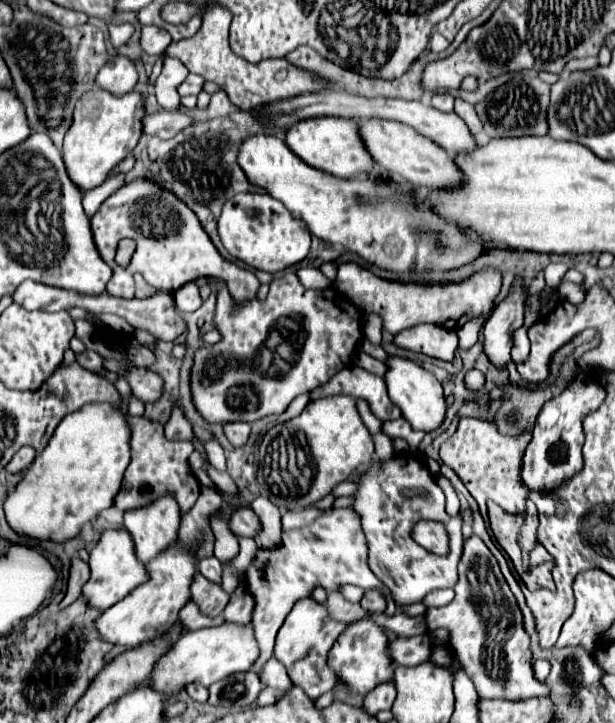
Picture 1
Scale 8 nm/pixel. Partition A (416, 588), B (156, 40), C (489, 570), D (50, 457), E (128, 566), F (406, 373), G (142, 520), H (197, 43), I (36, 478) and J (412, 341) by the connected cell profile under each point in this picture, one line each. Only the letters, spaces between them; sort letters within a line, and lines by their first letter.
A
B
C
D I
E
F
G
H
J

